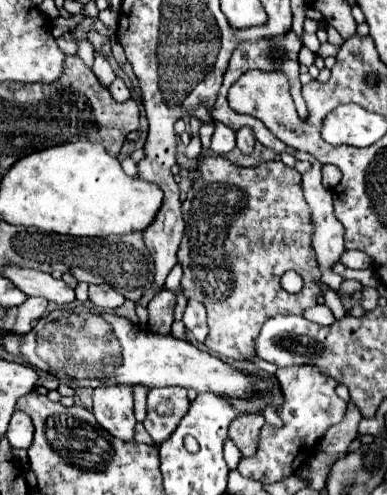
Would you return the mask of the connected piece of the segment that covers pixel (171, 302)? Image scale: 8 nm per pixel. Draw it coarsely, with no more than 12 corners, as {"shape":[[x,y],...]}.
{"shape":[[163,288],[147,306],[149,332],[169,334],[177,294]]}

